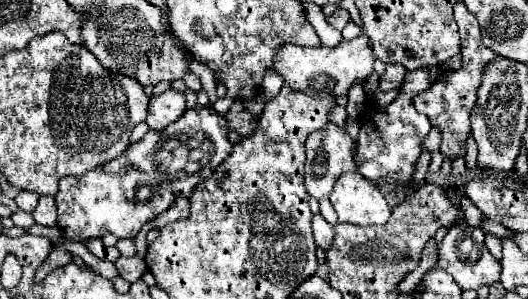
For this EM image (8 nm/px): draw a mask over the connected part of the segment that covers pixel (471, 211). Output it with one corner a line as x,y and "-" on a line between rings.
462,196
460,206
462,206
462,212
464,213
469,225
479,227
480,222
484,222
484,218
486,218
486,216
484,216
484,214
476,208
476,206
466,198
466,196

